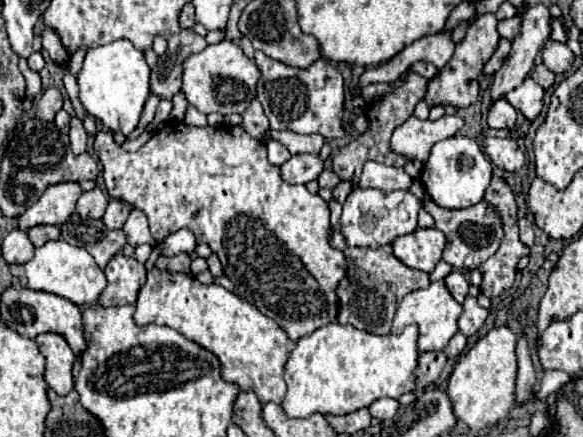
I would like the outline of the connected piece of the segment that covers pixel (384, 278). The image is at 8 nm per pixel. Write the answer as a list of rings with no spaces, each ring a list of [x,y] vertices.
[[[337,200],[329,202],[331,208],[331,246],[341,250],[347,260],[347,274],[337,286],[337,298],[339,298],[339,324],[353,324],[359,330],[367,330],[371,334],[387,334],[391,330],[391,320],[395,316],[397,304],[403,300],[405,294],[427,288],[429,274],[423,270],[413,270],[405,266],[399,258],[393,256],[391,244],[369,248],[369,246],[349,246],[345,236],[339,230],[339,216],[341,216],[341,204]]]

